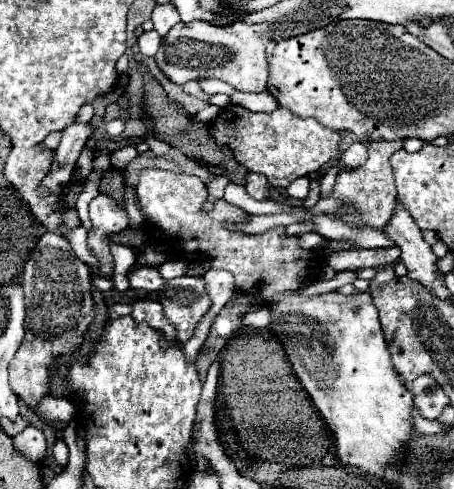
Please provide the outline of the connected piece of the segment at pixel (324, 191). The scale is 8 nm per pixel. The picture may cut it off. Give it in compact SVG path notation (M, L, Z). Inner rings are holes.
M330 168L328 172L323 176L321 180L321 190L320 196L328 197L332 191L332 187L334 186L336 175L338 174L338 168Z

